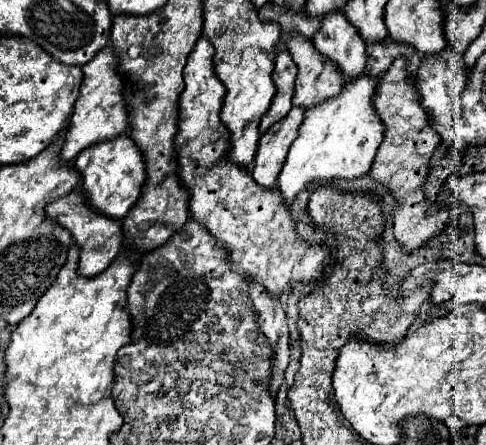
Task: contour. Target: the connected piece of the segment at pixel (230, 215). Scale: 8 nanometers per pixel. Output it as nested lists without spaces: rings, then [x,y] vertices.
[[[198,38],[194,44],[194,50],[188,56],[188,62],[184,66],[184,82],[186,88],[180,96],[180,128],[178,128],[178,136],[176,136],[176,152],[178,152],[178,174],[180,180],[184,182],[184,186],[190,190],[190,216],[194,220],[200,220],[202,226],[206,226],[206,230],[216,236],[222,238],[226,242],[228,248],[228,258],[232,260],[230,264],[234,268],[238,268],[240,272],[248,274],[252,280],[262,282],[268,292],[272,294],[282,294],[288,286],[296,284],[296,282],[316,282],[318,276],[322,276],[327,257],[327,263],[330,261],[330,250],[326,245],[308,244],[306,240],[302,240],[298,236],[296,230],[296,222],[292,220],[290,214],[290,206],[282,200],[278,188],[260,188],[260,184],[256,184],[252,180],[252,174],[248,168],[234,164],[228,154],[230,154],[230,132],[228,128],[224,128],[222,120],[220,120],[220,108],[224,102],[224,86],[220,84],[216,72],[212,72],[212,44],[208,44],[208,40]]]

